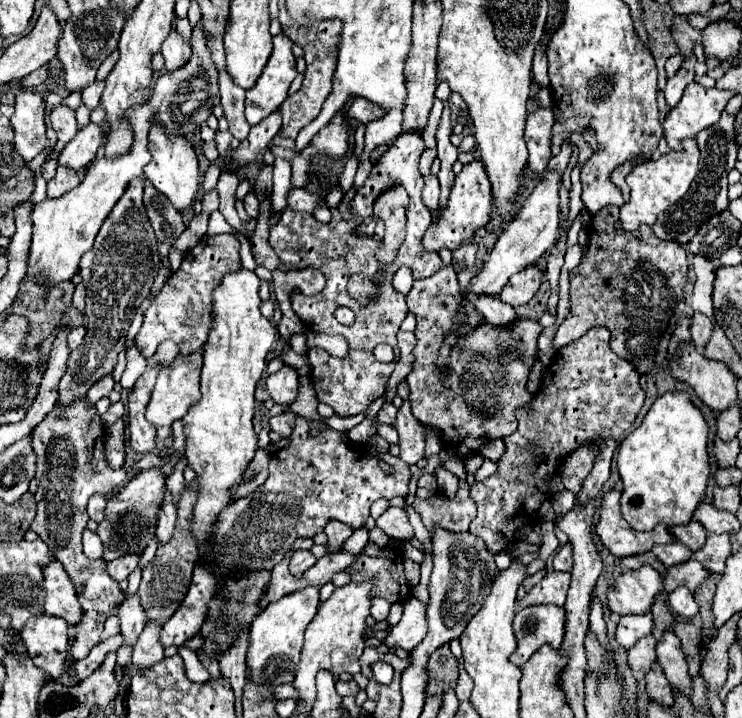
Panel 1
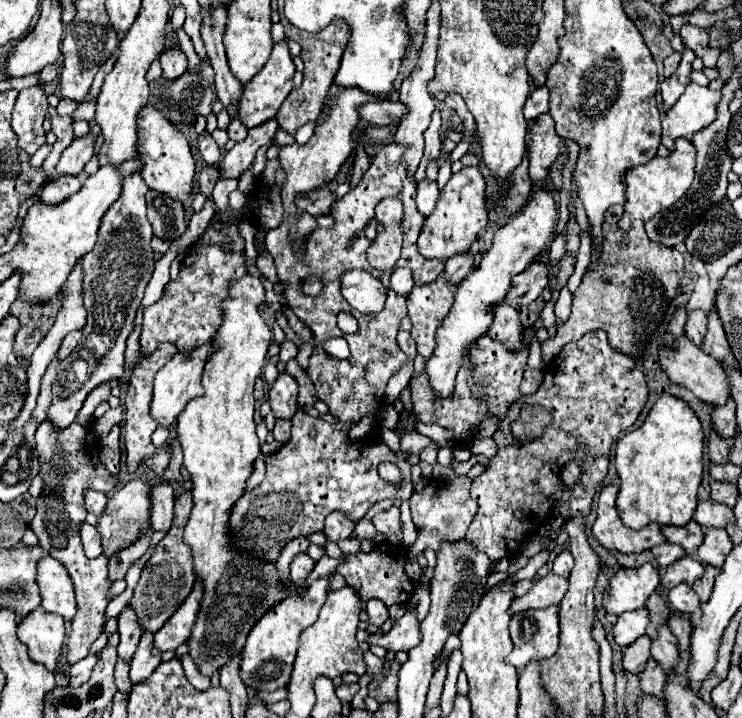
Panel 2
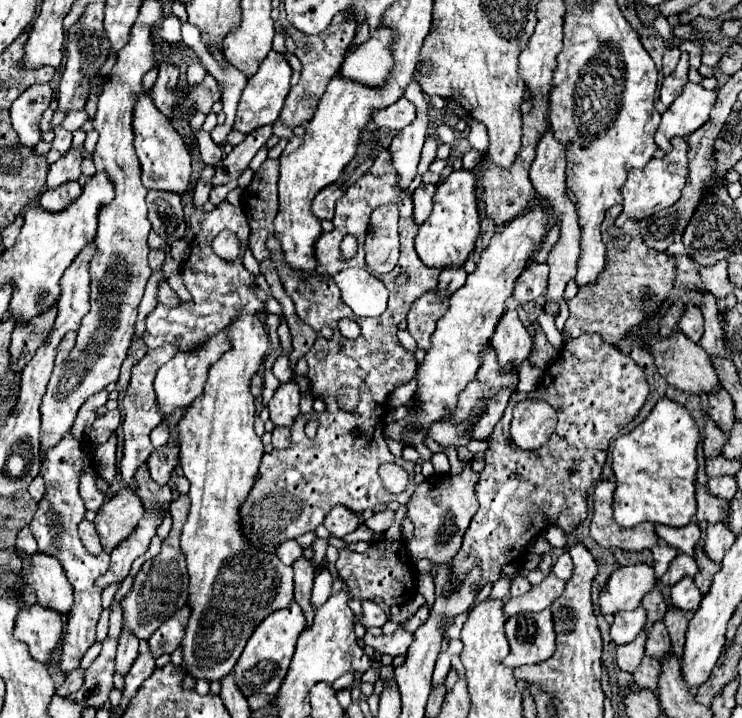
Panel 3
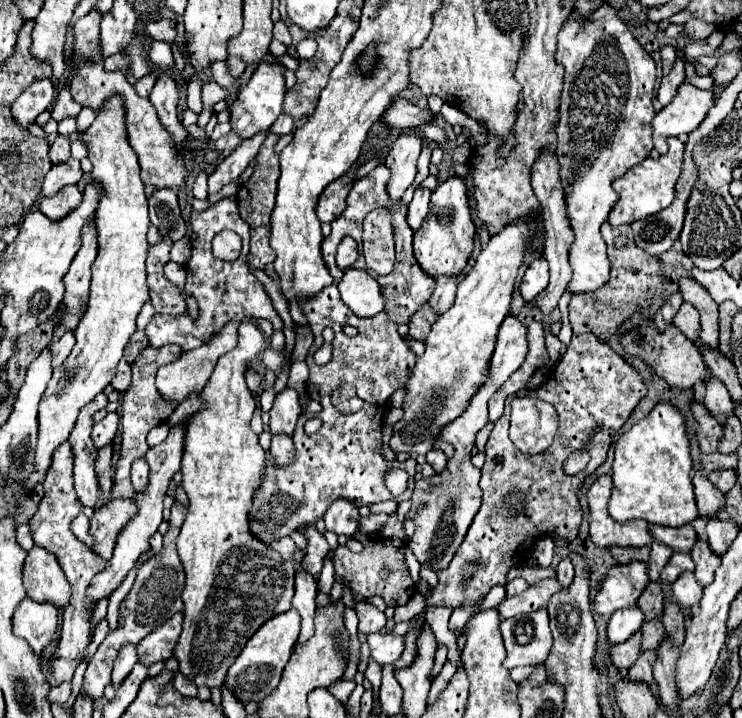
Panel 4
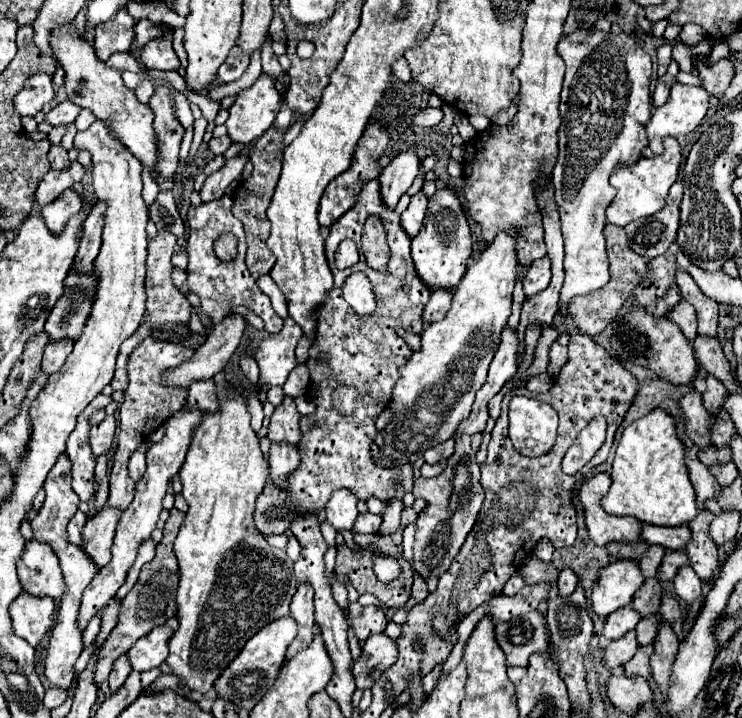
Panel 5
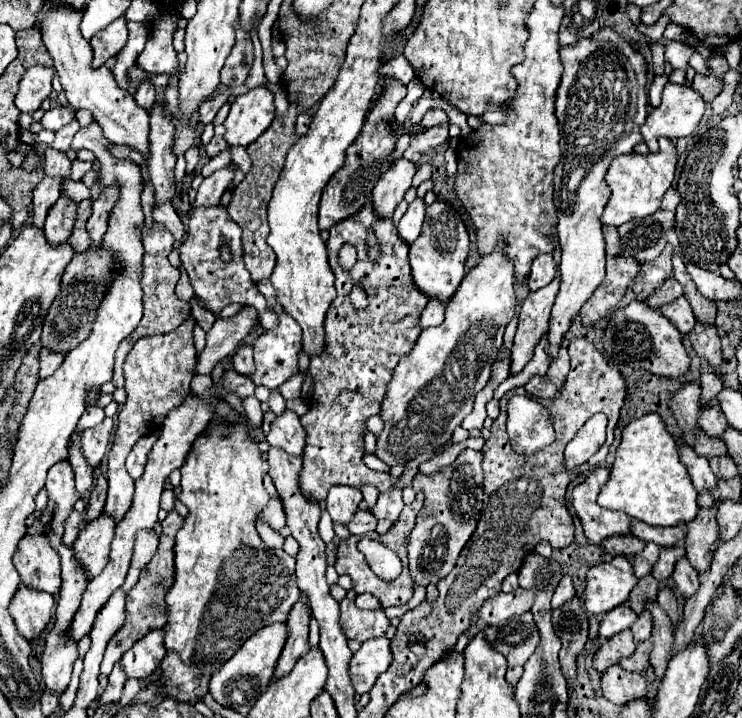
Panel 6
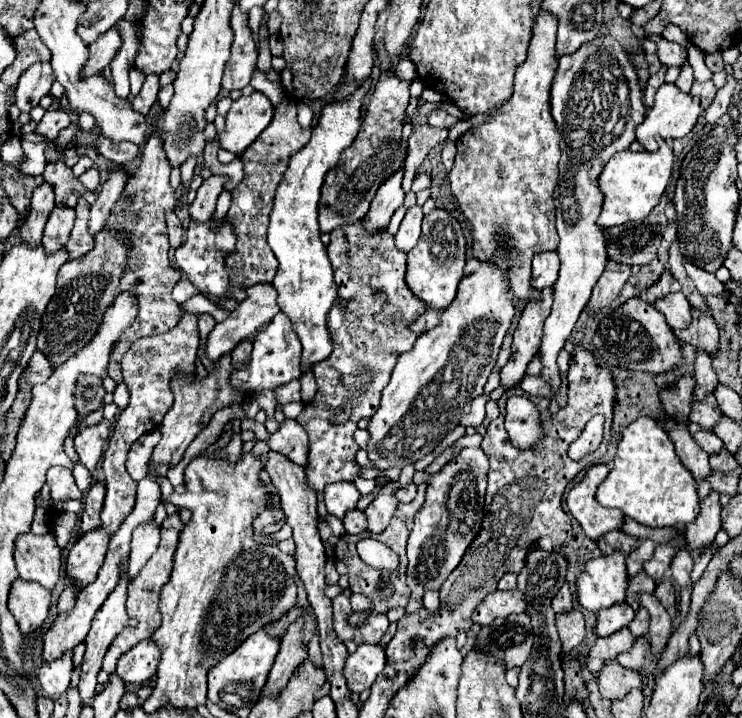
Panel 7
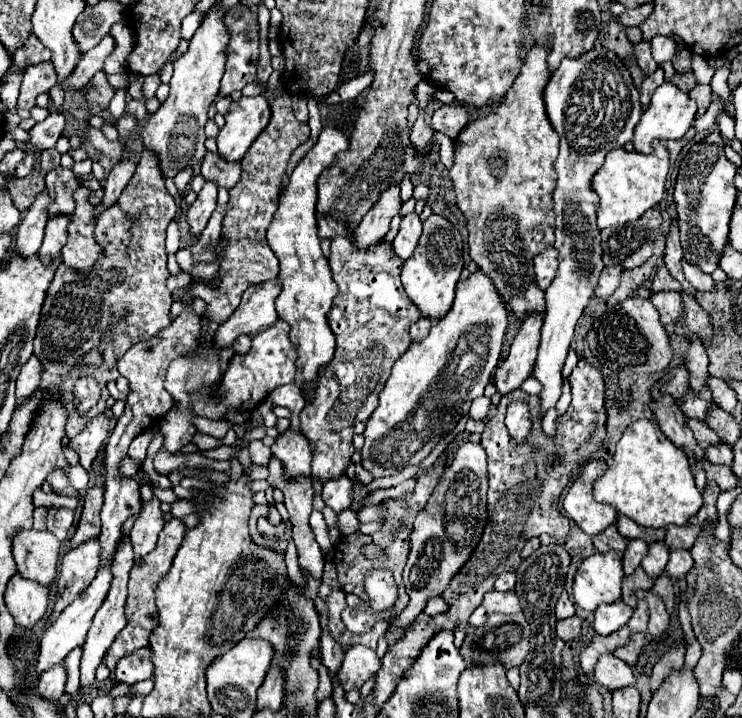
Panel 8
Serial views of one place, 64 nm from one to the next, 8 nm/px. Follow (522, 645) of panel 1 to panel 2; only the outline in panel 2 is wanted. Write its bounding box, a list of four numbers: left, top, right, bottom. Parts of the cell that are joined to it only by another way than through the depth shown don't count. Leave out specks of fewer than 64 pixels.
[506,606,560,668]

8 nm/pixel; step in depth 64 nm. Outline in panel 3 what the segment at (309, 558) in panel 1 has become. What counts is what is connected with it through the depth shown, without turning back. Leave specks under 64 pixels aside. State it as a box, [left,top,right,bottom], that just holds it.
[292,558,314,628]

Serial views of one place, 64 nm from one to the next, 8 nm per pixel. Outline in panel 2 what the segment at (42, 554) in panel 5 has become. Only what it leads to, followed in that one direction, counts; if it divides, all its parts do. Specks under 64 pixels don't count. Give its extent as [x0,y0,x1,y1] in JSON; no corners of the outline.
[36,554,76,620]

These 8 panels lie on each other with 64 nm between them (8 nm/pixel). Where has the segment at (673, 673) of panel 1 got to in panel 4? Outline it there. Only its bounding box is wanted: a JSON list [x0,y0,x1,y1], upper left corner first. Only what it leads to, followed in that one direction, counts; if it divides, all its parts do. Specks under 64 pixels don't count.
[640,616,666,650]

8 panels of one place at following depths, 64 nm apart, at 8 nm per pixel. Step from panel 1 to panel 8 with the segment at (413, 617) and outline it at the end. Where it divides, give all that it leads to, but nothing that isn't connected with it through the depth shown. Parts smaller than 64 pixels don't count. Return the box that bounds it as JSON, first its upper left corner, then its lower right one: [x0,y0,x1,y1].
[336,646,380,692]

